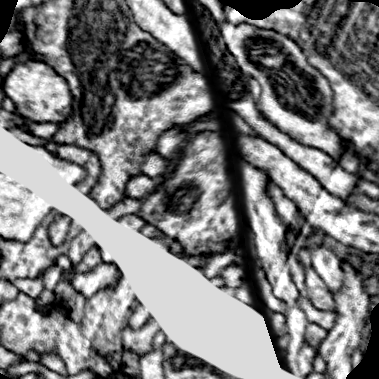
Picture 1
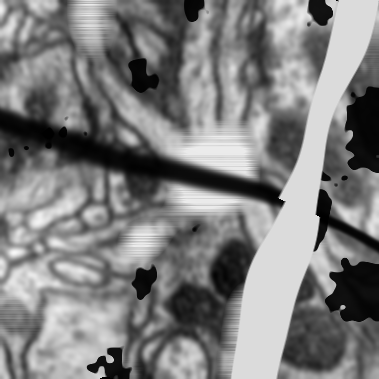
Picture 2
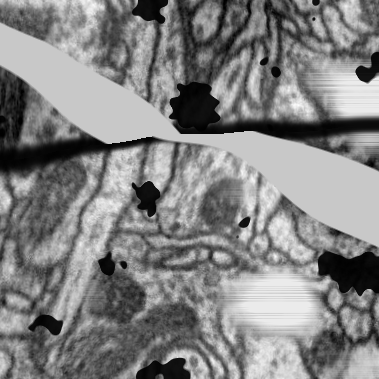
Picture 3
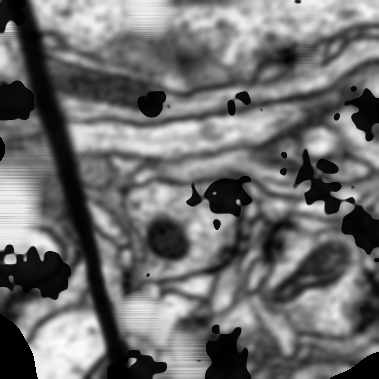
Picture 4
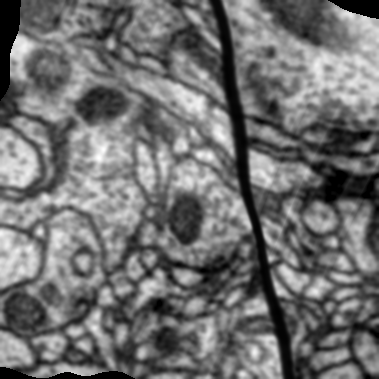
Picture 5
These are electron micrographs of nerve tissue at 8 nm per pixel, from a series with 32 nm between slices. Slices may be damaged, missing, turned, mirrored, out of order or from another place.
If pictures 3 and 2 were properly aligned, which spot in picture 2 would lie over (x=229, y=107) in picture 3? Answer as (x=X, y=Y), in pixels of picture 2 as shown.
(x=129, y=125)

